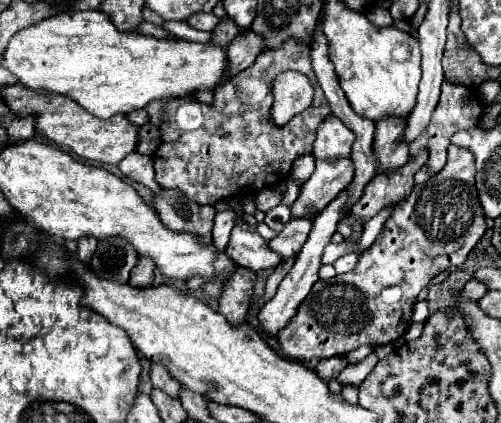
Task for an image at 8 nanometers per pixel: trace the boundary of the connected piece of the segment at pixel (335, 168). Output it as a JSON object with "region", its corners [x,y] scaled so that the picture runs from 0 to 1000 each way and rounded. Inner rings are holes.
{"region":[[[699,371],[671,381],[631,376],[631,400],[623,418],[603,437],[599,466],[587,475],[583,513],[615,513],[619,494],[643,499],[667,466],[675,466],[707,418],[707,385]]]}

